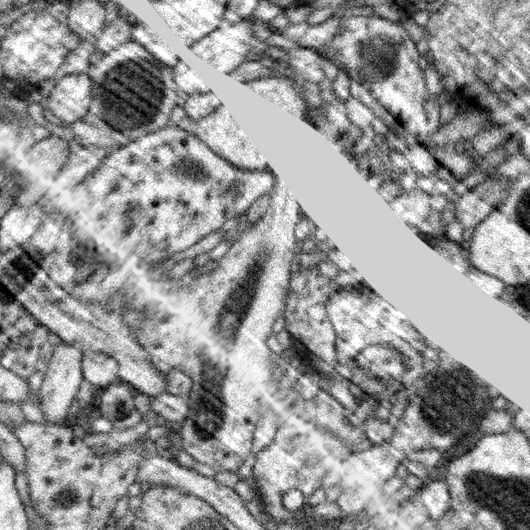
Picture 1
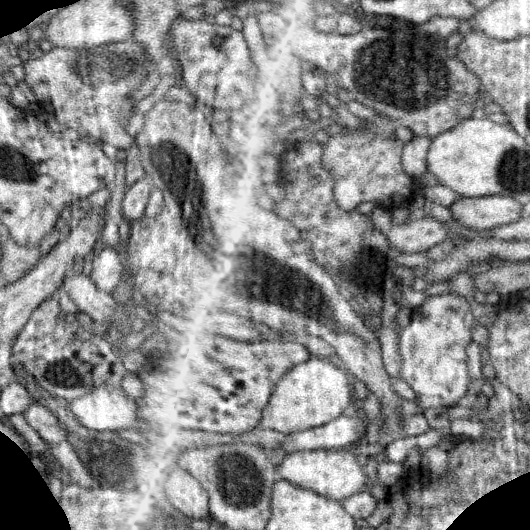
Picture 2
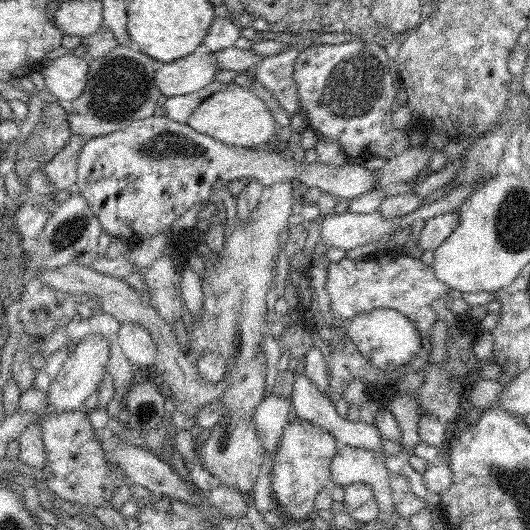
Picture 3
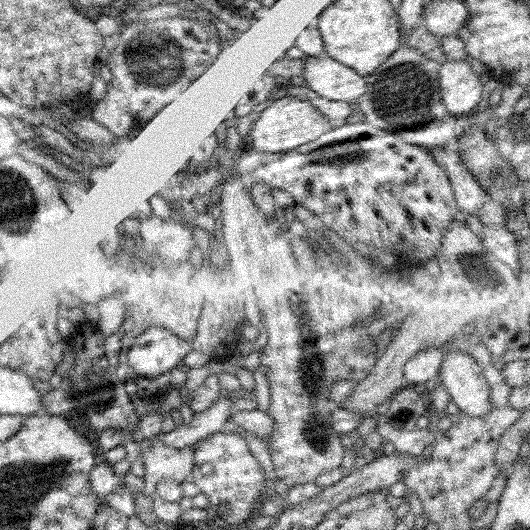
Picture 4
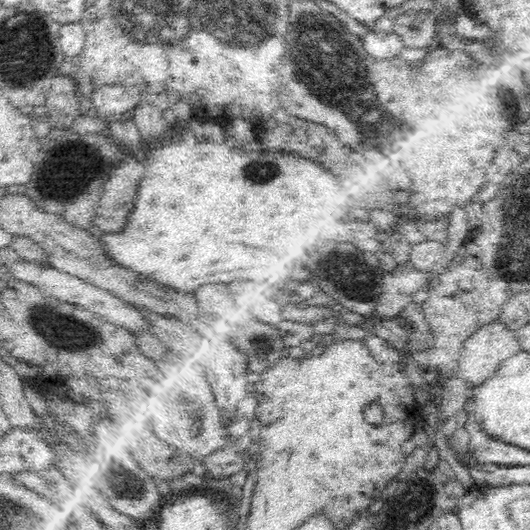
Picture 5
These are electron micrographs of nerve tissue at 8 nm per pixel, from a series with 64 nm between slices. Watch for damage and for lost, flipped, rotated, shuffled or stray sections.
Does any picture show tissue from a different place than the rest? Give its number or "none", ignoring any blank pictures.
5

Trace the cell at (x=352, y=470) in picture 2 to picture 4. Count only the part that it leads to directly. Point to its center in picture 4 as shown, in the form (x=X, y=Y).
(x=332, y=81)

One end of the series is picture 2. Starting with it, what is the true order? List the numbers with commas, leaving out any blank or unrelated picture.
2, 1, 4, 3

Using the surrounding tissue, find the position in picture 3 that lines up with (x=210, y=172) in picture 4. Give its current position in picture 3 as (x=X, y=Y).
(x=318, y=167)

